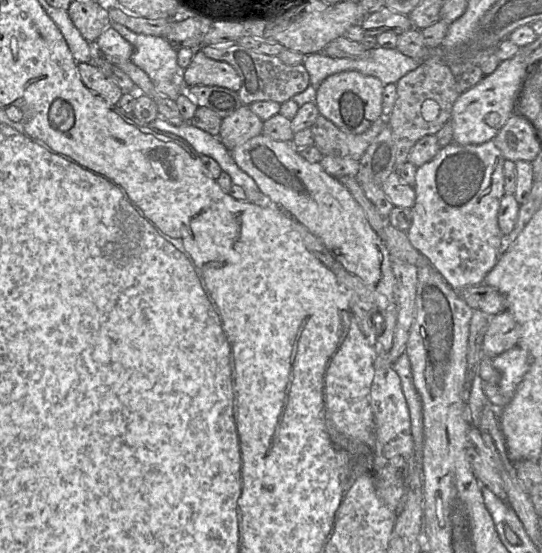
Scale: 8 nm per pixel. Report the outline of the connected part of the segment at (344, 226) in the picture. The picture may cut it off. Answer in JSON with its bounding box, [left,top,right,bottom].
[231,134,397,352]

